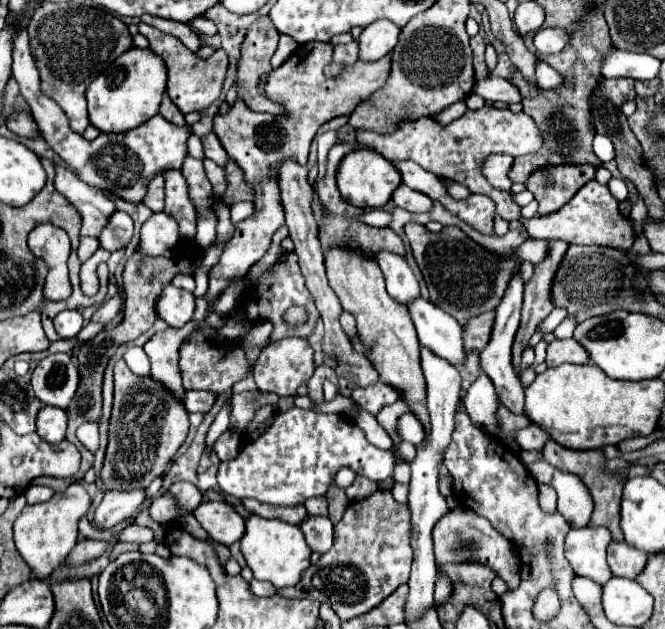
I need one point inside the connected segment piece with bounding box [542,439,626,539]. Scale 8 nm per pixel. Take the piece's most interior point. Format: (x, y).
(605, 488)

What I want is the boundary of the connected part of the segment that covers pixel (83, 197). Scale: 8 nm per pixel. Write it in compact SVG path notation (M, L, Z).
M56 167L54 185L82 213L82 235L98 237L116 211L114 201L62 167Z

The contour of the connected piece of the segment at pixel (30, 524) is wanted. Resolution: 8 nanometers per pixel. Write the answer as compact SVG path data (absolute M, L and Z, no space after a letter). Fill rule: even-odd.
M72 483L66 491L56 493L54 499L46 503L26 505L22 509L20 517L14 521L14 543L36 579L48 579L52 571L74 549L74 545L78 543L78 519L86 515L88 507L90 497L86 489L78 483Z

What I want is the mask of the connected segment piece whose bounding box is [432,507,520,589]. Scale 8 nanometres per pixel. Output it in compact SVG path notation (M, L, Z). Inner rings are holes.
M456 507L446 517L442 517L432 531L434 539L434 555L436 555L436 565L446 565L446 563L480 563L488 565L494 569L494 573L510 587L516 589L520 581L520 557L516 547L510 543L510 539L502 537L490 521L484 517L476 515L472 509L466 507Z

